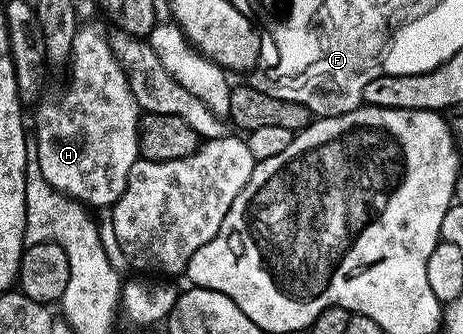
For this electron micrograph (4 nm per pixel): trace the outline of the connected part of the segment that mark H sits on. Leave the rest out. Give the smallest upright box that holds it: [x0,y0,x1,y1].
[32,25,140,208]

